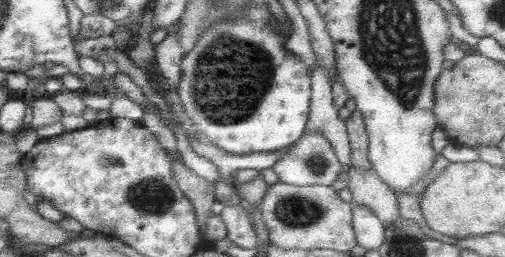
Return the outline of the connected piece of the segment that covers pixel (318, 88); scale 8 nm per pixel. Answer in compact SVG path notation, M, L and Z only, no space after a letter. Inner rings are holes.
M315 62L310 72L310 104L305 129L313 130L331 144L341 166L349 166L349 142L345 121L339 117L339 107L331 100L331 81Z

